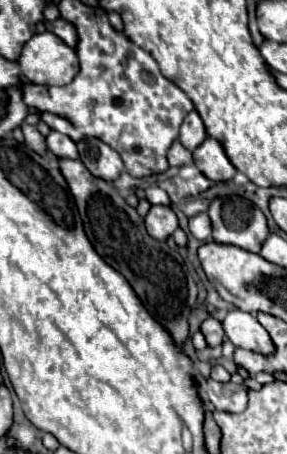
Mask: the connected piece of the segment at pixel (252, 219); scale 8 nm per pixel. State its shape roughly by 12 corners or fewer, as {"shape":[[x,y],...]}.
{"shape":[[239,195],[211,201],[213,241],[259,253],[263,211]]}

